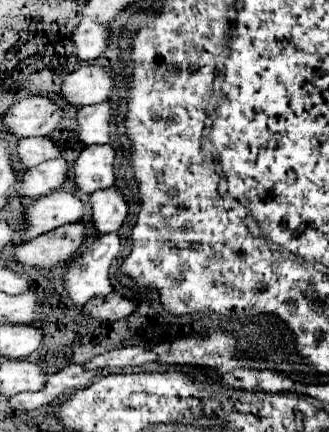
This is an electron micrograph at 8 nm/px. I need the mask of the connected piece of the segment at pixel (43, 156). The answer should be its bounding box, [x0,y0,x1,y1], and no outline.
[18,138,64,168]

